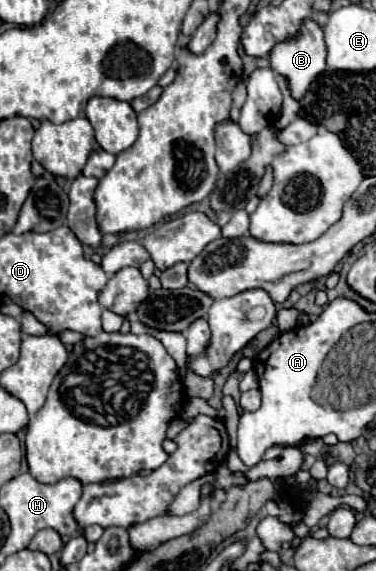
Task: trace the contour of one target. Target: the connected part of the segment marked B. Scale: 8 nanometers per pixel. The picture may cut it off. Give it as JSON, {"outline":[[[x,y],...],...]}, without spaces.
{"outline":[[[305,20],[303,22],[303,30],[299,34],[299,38],[295,40],[289,40],[289,42],[279,42],[273,50],[271,50],[271,56],[269,56],[269,68],[281,76],[287,78],[287,84],[289,84],[289,92],[295,100],[301,100],[305,96],[305,92],[309,90],[309,86],[317,80],[317,76],[321,72],[325,72],[327,64],[325,64],[325,42],[323,42],[323,30],[311,22],[311,20]]]}

